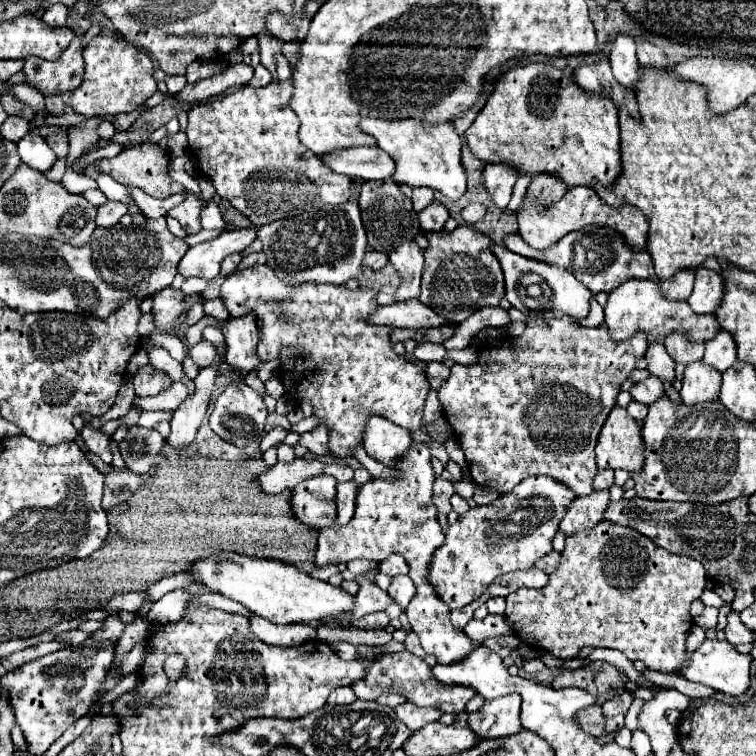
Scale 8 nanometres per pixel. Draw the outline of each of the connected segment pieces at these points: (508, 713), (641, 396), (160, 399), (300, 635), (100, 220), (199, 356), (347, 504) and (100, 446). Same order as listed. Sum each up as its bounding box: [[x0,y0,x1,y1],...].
[[467,693,523,739],[631,375,665,405],[131,381,187,411],[251,617,317,647],[95,201,127,227],[191,339,215,369],[337,481,359,525],[81,427,111,465]]

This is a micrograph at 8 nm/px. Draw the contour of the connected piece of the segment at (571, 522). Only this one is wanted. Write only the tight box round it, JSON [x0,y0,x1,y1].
[559,491,609,535]

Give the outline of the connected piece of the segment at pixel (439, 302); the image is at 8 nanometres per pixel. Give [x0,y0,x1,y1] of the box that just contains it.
[419,225,505,323]

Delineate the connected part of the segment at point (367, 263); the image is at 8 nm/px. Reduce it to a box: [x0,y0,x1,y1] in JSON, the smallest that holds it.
[363,251,389,271]

